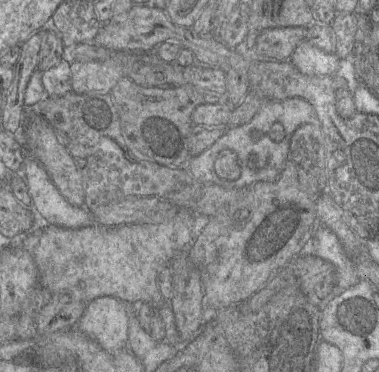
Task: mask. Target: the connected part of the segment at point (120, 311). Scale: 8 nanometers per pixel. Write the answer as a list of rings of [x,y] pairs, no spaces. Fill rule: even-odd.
[[[112,296],[96,298],[87,303],[76,329],[110,353],[128,349],[130,306]]]

